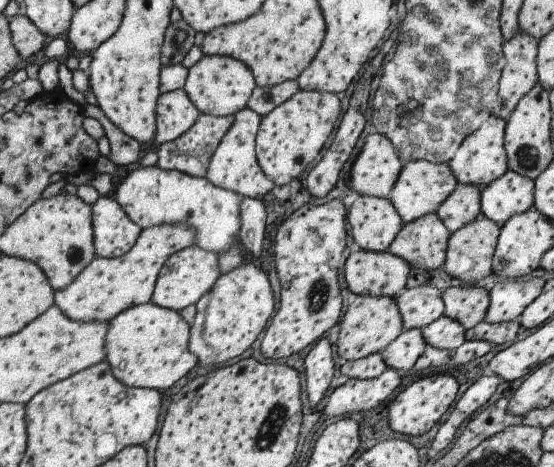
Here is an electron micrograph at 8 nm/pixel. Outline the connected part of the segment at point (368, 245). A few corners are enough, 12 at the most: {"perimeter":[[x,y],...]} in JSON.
{"perimeter":[[389,199],[347,212],[356,248],[383,252],[405,225]]}

